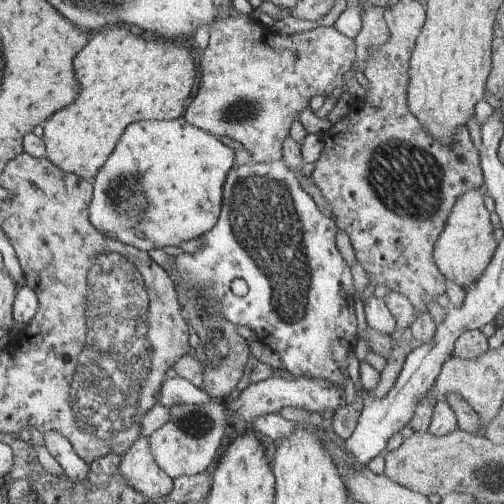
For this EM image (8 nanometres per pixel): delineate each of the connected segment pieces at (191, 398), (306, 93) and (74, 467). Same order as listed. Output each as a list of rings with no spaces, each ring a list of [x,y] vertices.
[[[178,376],[166,378],[160,392],[159,404],[168,408],[178,405],[200,406],[212,400],[209,394],[204,392],[202,388],[199,389],[189,380]]]
[[[249,14],[215,22],[209,33],[210,42],[201,55],[200,86],[183,116],[190,124],[217,137],[230,137],[241,142],[258,164],[282,160],[282,144],[288,138],[296,116],[309,106],[313,96],[326,98],[340,87],[342,77],[355,64],[355,40],[333,26],[282,35]]]
[[[50,431],[45,434],[44,442],[48,452],[62,467],[63,474],[73,483],[82,483],[88,478],[89,465],[77,455],[69,440],[60,433]]]

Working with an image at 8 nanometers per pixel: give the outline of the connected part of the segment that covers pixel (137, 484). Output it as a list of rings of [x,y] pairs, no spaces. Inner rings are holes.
[[[141,435],[134,442],[134,480],[125,480],[129,486],[150,500],[168,499],[173,489],[170,478],[154,460],[147,436]]]

